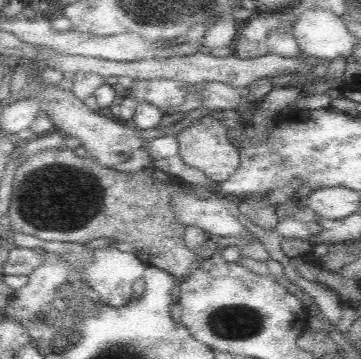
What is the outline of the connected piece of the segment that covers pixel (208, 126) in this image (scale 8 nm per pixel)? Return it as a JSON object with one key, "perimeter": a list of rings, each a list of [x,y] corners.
{"perimeter":[[[206,111],[209,113],[205,117],[199,117],[199,121],[195,120],[191,126],[177,132],[178,154],[183,158],[187,167],[203,170],[203,173],[207,174],[211,181],[225,182],[239,167],[239,150],[229,141],[228,125],[221,121],[224,111]]]}

